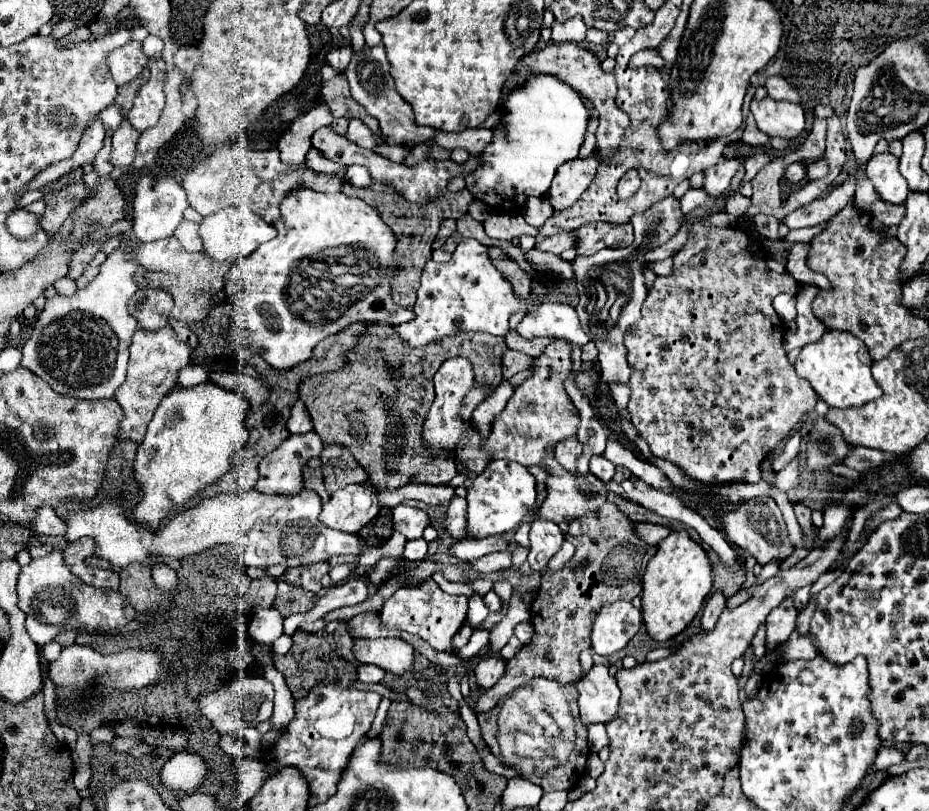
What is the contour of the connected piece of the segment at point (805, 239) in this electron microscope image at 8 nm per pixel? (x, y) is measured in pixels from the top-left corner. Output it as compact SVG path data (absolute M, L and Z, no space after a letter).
M826 222L815 227L790 230L784 240L790 242L790 244L795 242L809 243L819 232L825 229L825 226Z

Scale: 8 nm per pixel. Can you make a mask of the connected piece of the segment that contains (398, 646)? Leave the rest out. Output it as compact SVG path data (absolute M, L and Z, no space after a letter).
M359 638L353 654L357 662L377 664L393 674L409 672L415 662L415 648L401 638Z

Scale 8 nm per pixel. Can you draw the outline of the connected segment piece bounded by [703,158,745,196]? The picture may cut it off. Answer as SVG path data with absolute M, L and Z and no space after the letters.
M731 158L731 160L721 160L709 170L705 170L705 184L703 188L711 196L719 196L731 182L731 178L737 174L739 166L745 164L745 158Z

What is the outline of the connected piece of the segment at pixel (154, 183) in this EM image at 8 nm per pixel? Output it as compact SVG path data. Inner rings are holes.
M143 174L135 186L135 202L133 202L133 232L137 240L153 242L161 238L173 236L175 228L183 220L183 212L189 206L185 188L173 176L159 174Z

